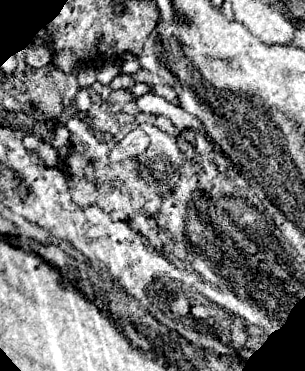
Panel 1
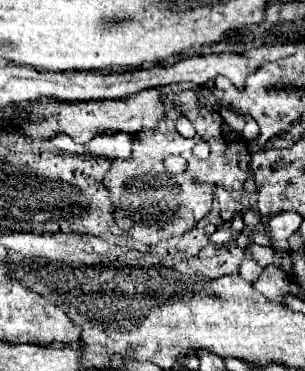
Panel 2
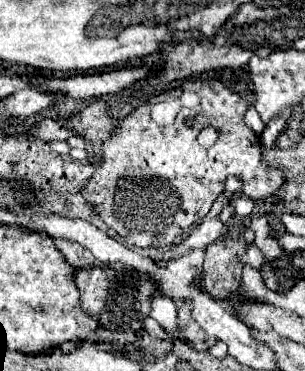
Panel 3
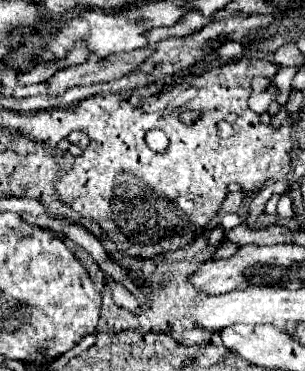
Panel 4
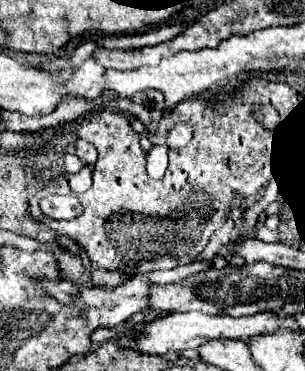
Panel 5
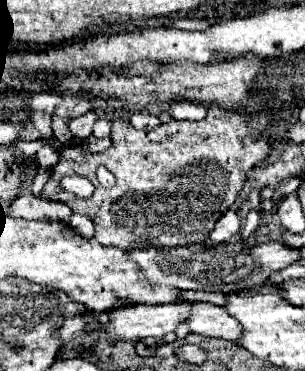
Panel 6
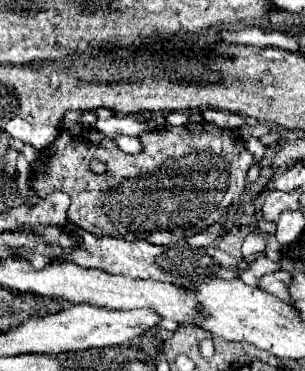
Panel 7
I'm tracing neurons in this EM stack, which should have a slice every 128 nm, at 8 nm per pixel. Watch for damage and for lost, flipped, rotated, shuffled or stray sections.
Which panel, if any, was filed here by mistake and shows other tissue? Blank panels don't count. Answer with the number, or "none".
none

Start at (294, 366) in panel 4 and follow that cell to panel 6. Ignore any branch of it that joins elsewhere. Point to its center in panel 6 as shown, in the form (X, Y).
(212, 322)

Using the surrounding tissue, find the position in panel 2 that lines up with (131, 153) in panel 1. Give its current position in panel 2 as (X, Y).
(181, 197)

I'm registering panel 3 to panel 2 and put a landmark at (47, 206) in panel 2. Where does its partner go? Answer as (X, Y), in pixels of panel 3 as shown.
(47, 206)

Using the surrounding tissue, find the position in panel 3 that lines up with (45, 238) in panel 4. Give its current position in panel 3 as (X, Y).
(45, 238)

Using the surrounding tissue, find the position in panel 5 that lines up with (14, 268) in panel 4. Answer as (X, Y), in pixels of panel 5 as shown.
(4, 283)

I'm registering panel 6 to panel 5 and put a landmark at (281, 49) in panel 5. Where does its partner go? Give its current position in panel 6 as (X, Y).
(285, 28)

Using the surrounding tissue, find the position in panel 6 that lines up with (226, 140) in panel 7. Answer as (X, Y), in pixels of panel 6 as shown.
(226, 140)

